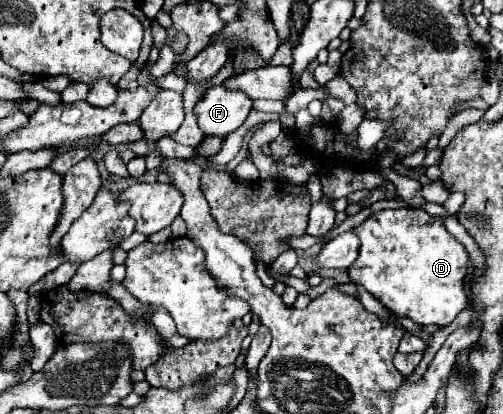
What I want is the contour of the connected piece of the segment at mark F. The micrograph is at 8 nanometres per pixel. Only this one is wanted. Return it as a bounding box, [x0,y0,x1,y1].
[194,85,252,137]

